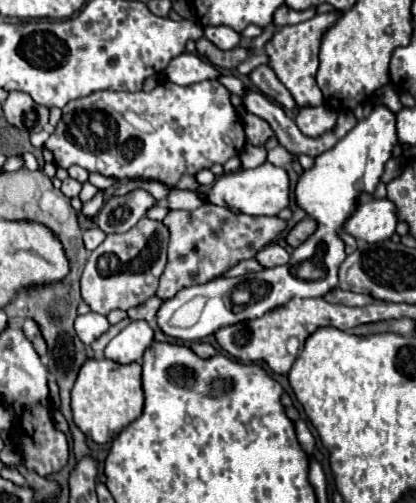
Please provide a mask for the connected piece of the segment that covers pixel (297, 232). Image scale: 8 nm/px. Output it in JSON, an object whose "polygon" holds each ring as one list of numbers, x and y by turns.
{"polygon":[[303,218,301,222,297,222,289,234,285,236,285,242,291,246,291,248,297,248,305,238,309,238,311,234,315,232,315,222,311,218]]}

